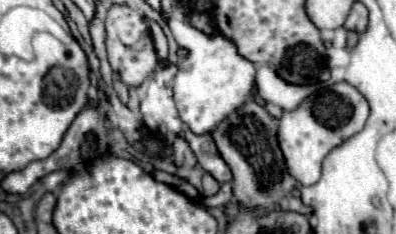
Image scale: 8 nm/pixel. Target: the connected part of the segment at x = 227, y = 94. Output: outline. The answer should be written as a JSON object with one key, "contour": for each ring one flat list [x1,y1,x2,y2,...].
{"contour":[[169,17,167,25,177,45,189,51,189,57,179,61,179,71,173,79,173,93,181,121,197,135,211,133,223,119,251,101,255,67,247,59,241,59,241,55,237,55,237,47,233,47,233,43,223,35,209,37,179,17]]}

